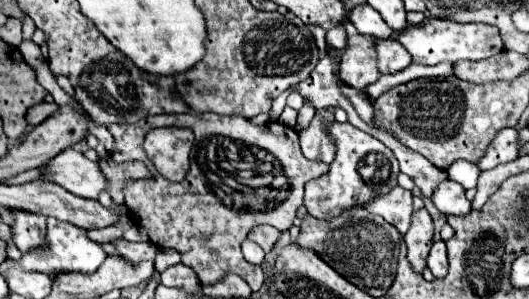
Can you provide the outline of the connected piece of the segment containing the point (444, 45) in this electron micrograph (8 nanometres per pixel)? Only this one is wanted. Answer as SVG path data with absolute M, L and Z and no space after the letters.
M429 18L421 26L405 26L395 38L411 54L413 62L435 66L439 62L457 62L457 60L485 60L503 50L499 28L483 22L453 22L447 18Z

